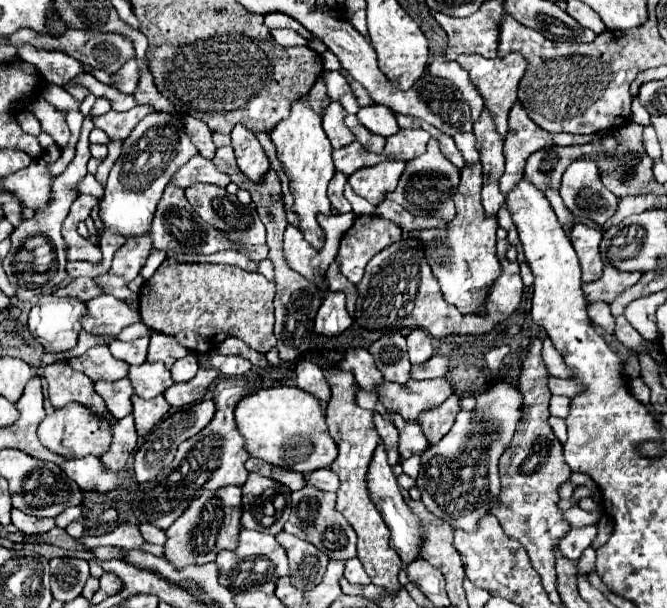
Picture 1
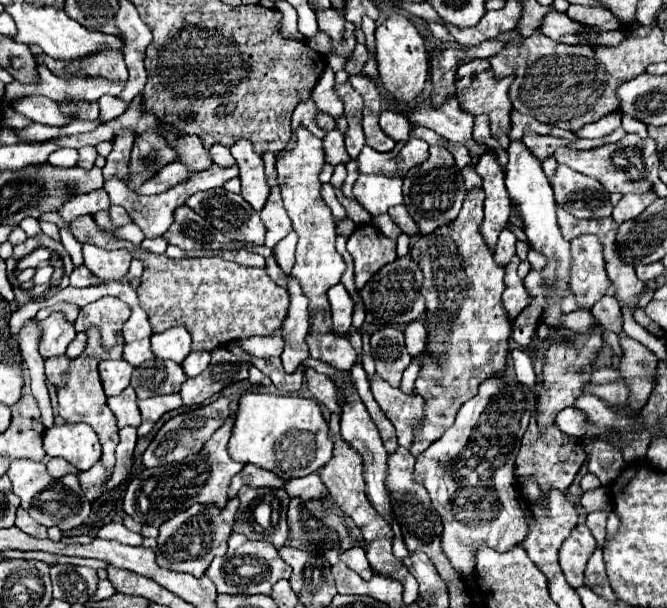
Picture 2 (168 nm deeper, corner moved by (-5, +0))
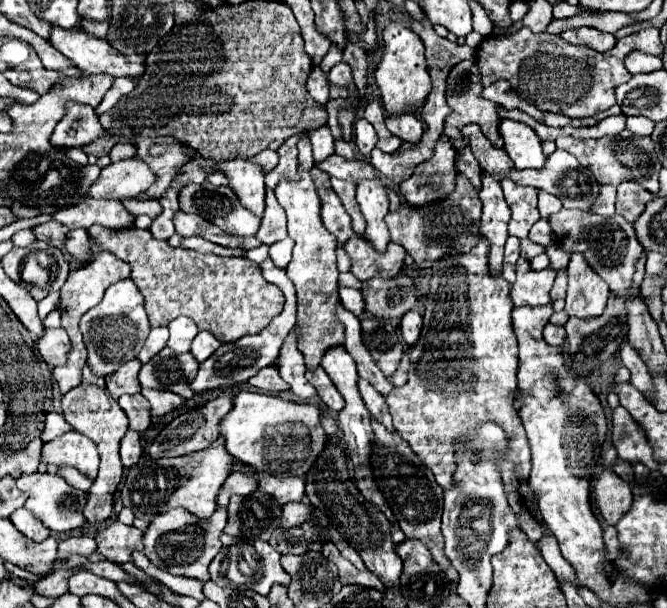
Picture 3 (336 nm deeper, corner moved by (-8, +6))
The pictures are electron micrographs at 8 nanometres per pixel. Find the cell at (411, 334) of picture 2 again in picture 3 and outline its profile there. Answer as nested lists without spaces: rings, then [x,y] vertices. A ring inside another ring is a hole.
[[[408,311],[402,321],[400,321],[400,331],[402,331],[402,337],[408,345],[414,345],[420,337],[420,329],[422,329],[422,315],[418,311]]]

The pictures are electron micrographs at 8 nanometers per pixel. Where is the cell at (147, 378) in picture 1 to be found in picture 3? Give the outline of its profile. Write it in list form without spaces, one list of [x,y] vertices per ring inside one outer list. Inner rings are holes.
[[[166,347],[152,361],[142,365],[140,383],[142,387],[166,389],[190,399],[194,395],[190,383],[194,381],[198,367],[200,363],[192,357],[192,353],[182,353],[182,357],[178,357],[170,347]]]

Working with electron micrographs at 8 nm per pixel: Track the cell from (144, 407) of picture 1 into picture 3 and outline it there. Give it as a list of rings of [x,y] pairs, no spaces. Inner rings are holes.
[[[142,389],[142,395],[150,401],[152,405],[152,415],[166,415],[172,409],[180,407],[184,403],[184,399],[176,393],[170,391],[158,391],[158,389]]]

